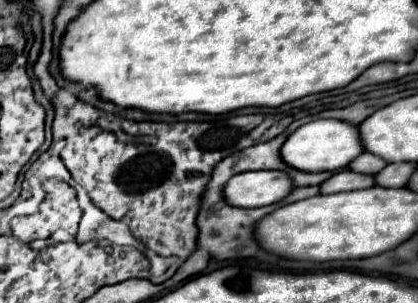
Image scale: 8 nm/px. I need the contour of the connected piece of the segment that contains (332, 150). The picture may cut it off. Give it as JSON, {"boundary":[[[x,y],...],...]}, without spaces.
{"boundary":[[[317,119],[303,127],[299,127],[281,149],[287,165],[301,171],[339,171],[349,165],[349,161],[357,159],[365,153],[359,125],[339,119]]]}

